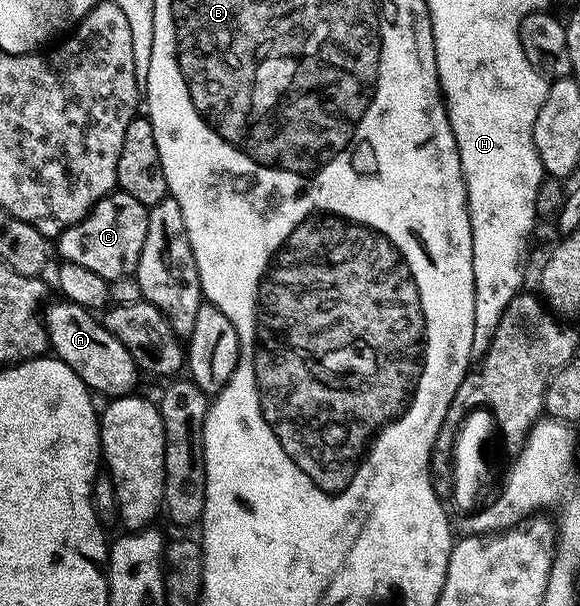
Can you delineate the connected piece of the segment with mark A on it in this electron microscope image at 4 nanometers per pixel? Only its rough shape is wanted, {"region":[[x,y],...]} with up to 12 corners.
{"region":[[94,312],[42,318],[54,356],[92,393],[134,394],[141,370]]}

